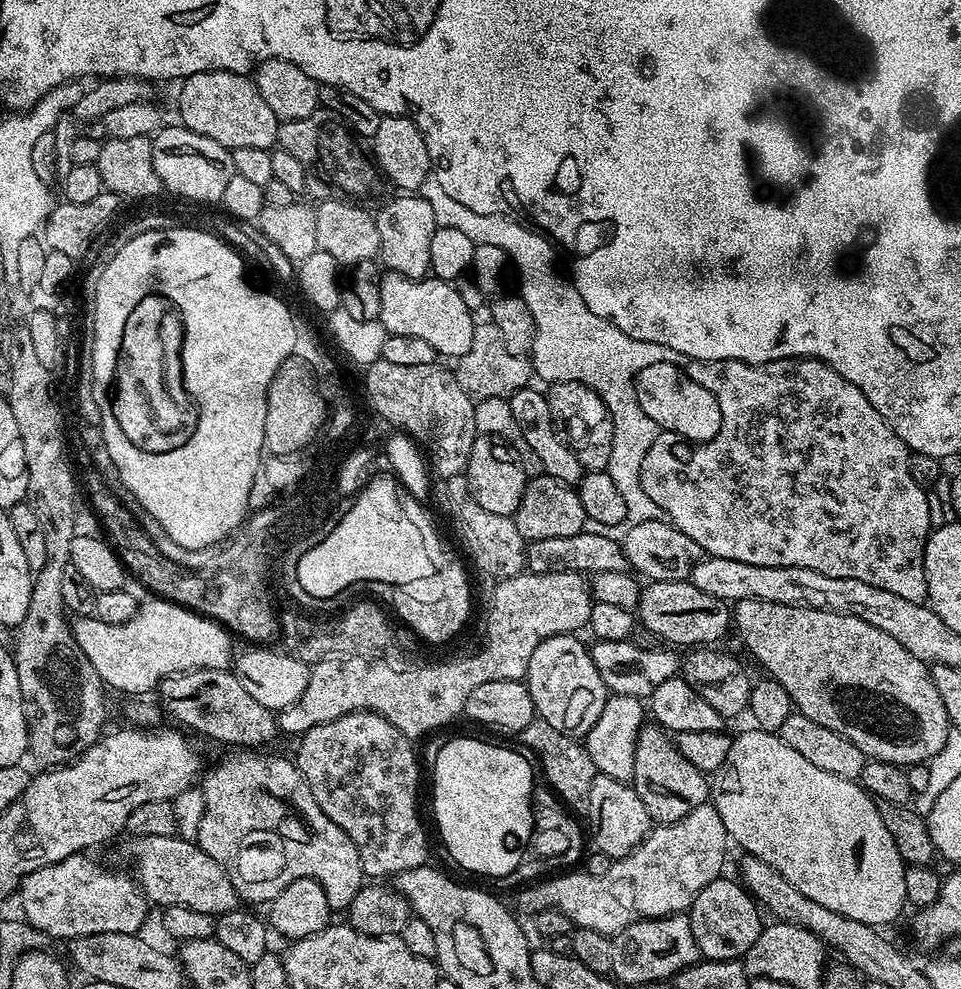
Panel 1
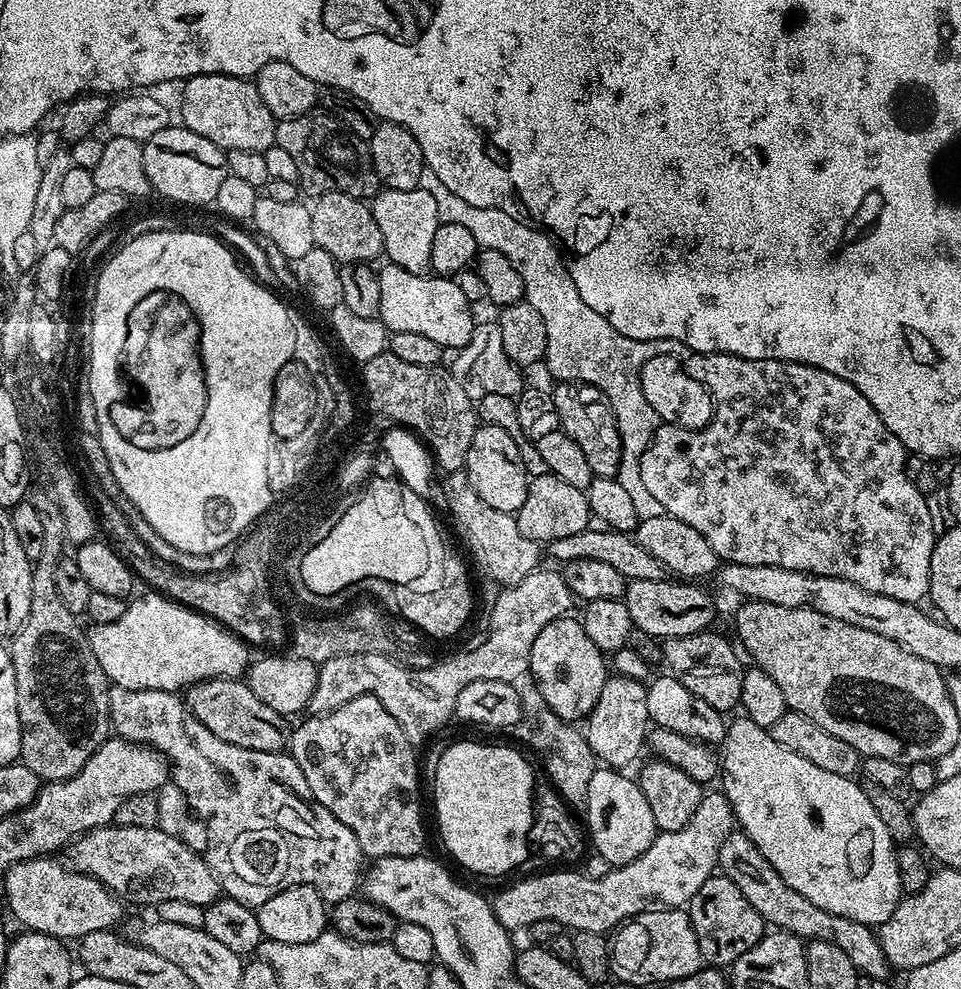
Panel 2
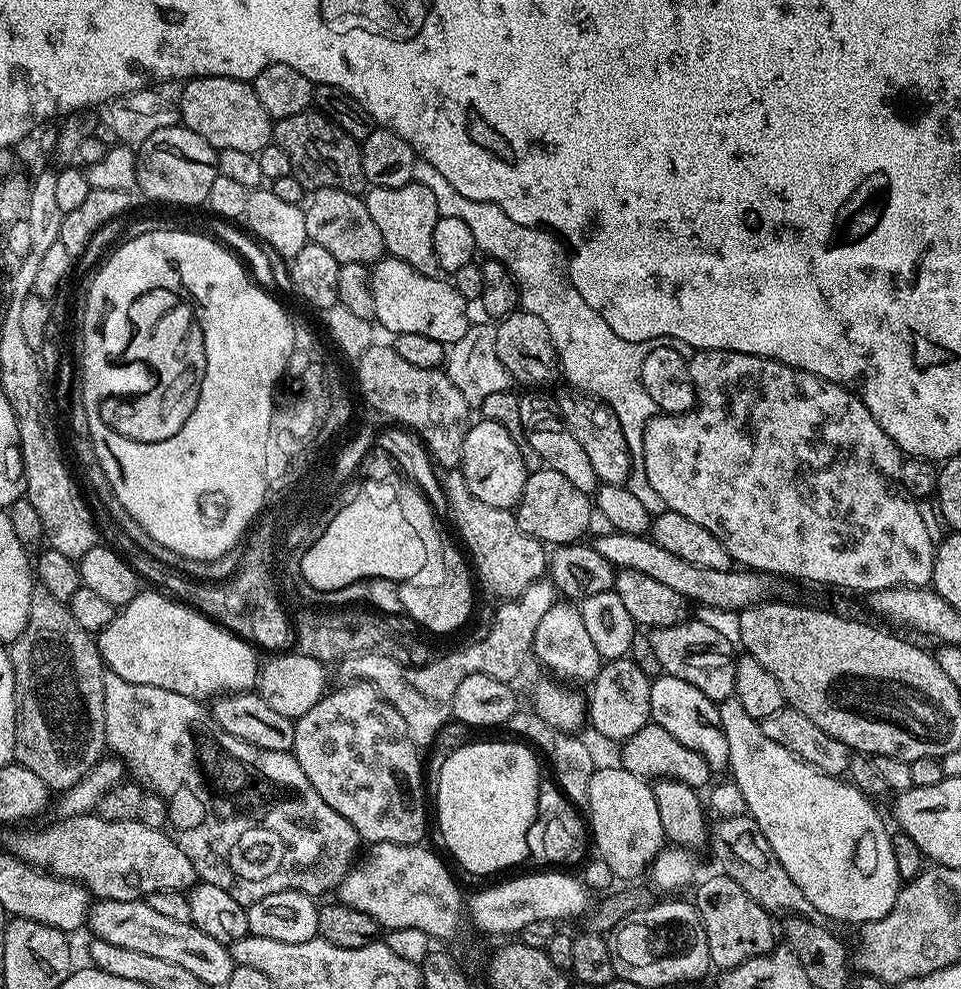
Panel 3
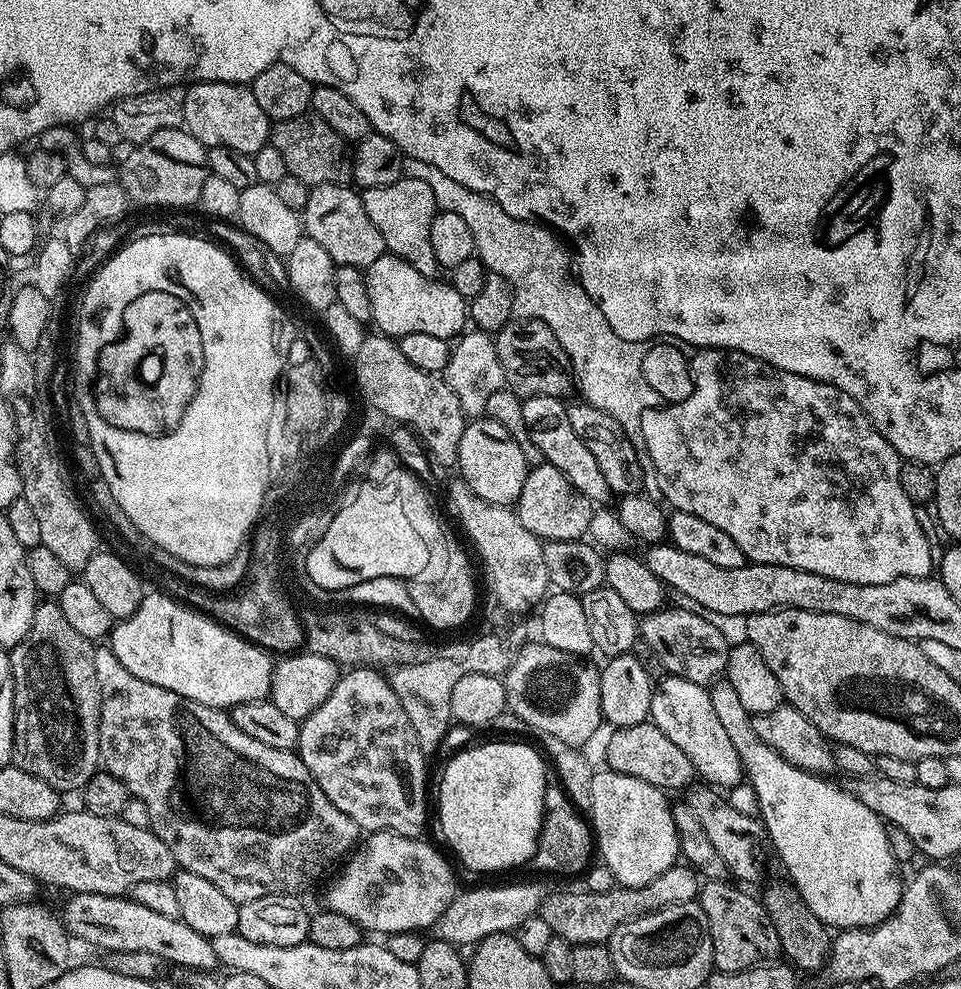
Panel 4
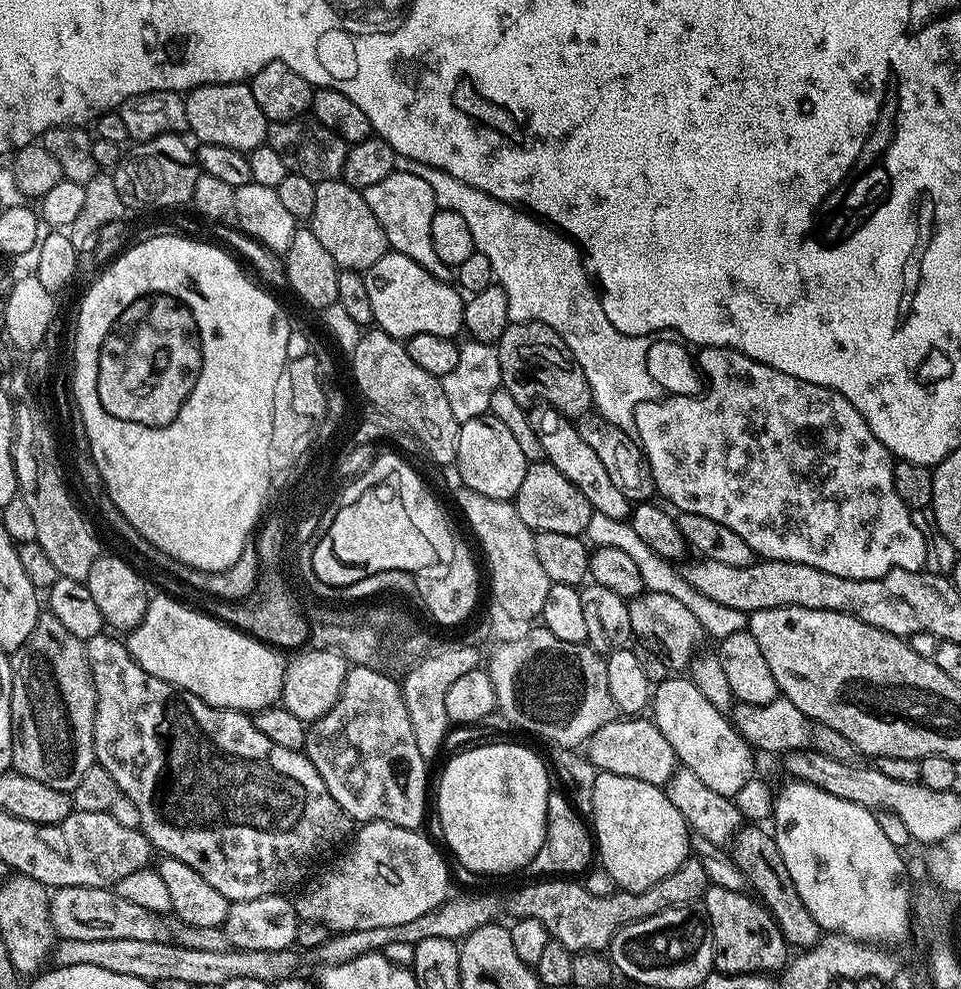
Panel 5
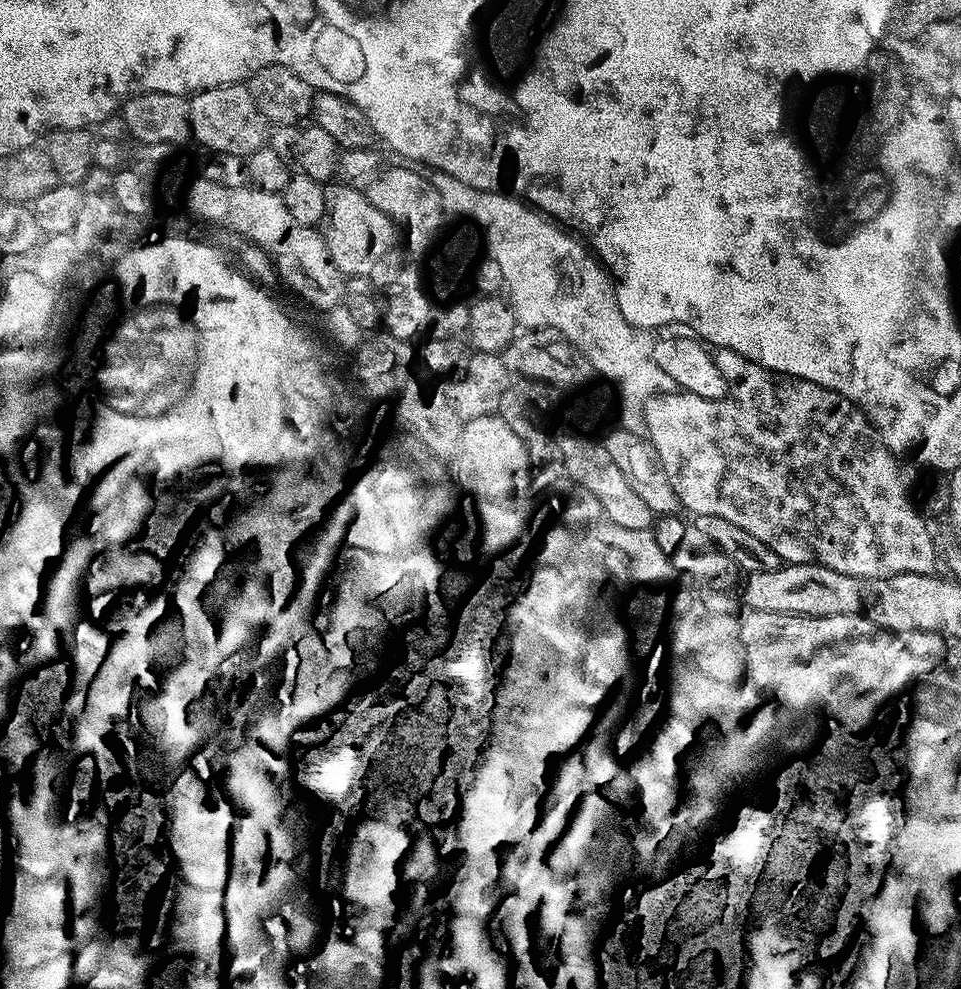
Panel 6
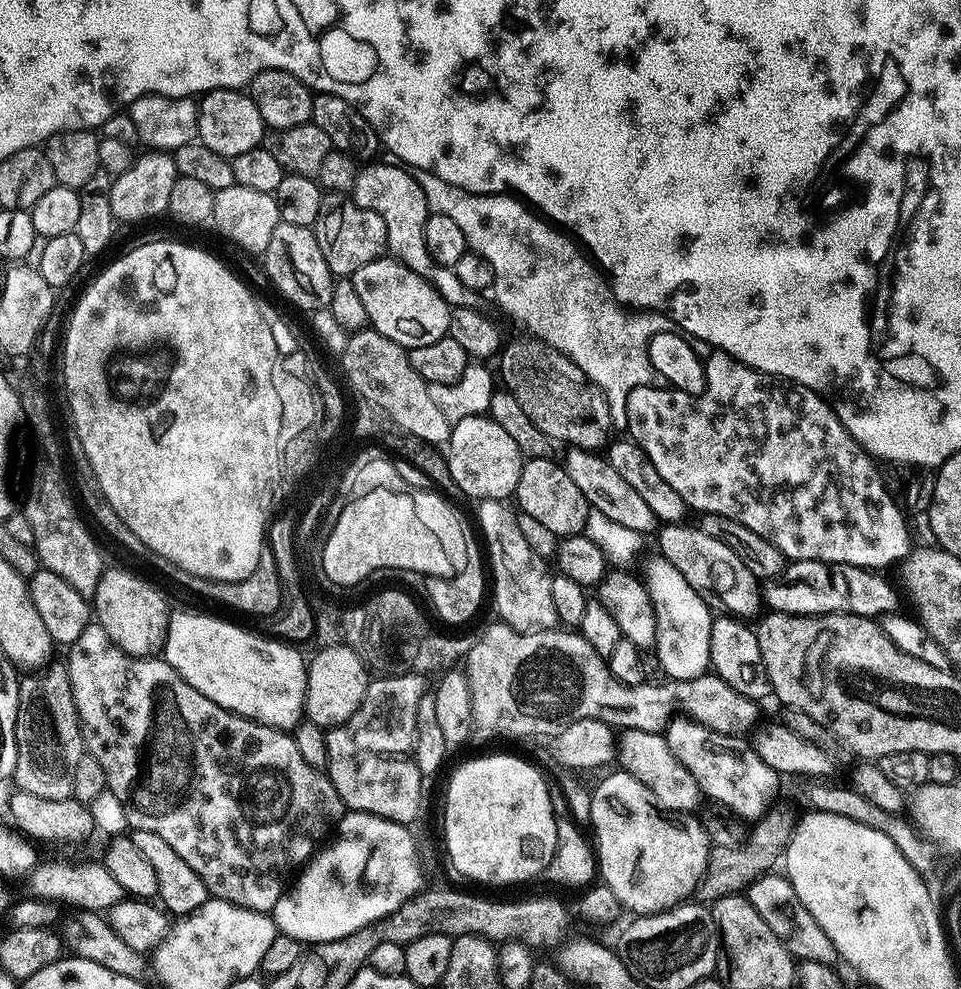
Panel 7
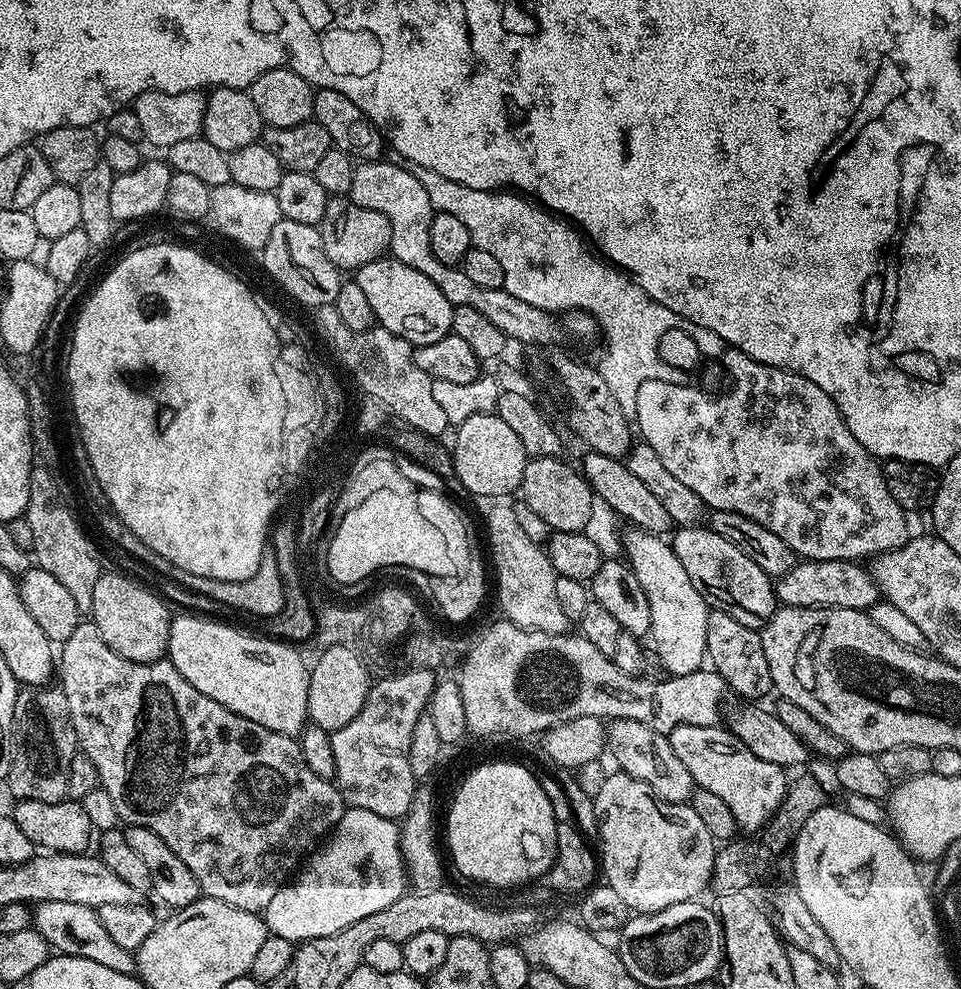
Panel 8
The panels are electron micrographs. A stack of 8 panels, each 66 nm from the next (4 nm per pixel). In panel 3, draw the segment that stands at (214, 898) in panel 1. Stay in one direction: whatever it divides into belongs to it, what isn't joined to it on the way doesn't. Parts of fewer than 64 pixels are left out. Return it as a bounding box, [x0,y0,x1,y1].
[7,814,198,900]

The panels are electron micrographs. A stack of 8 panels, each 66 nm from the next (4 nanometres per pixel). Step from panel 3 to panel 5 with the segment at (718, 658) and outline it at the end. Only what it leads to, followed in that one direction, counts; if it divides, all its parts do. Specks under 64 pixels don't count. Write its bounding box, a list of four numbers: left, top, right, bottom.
[628,590,706,673]

